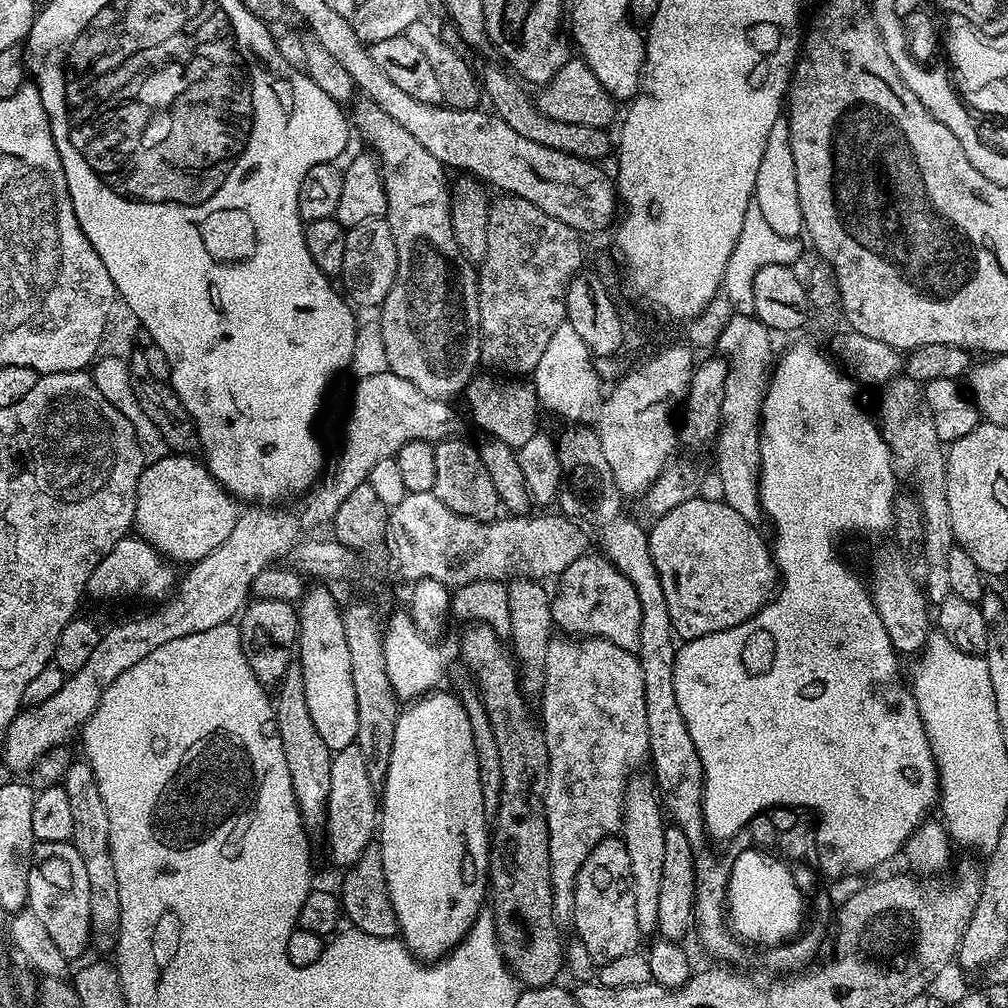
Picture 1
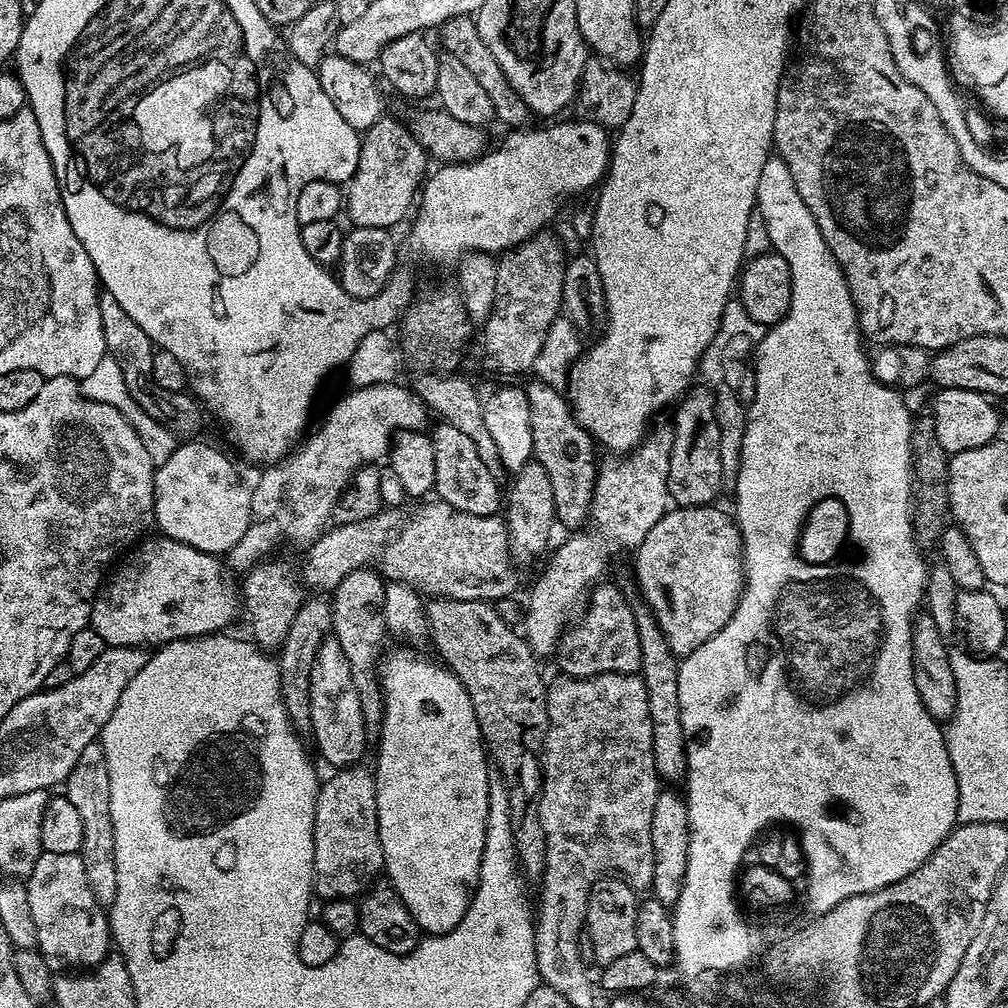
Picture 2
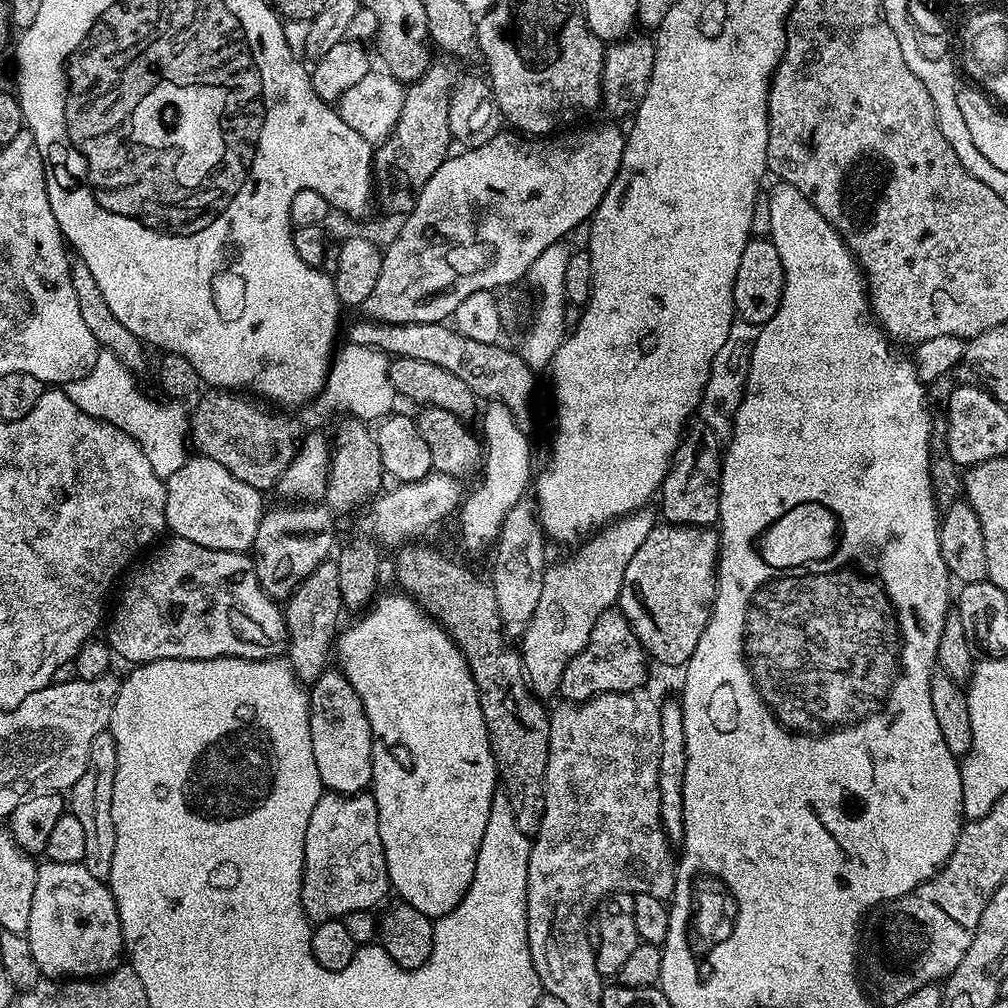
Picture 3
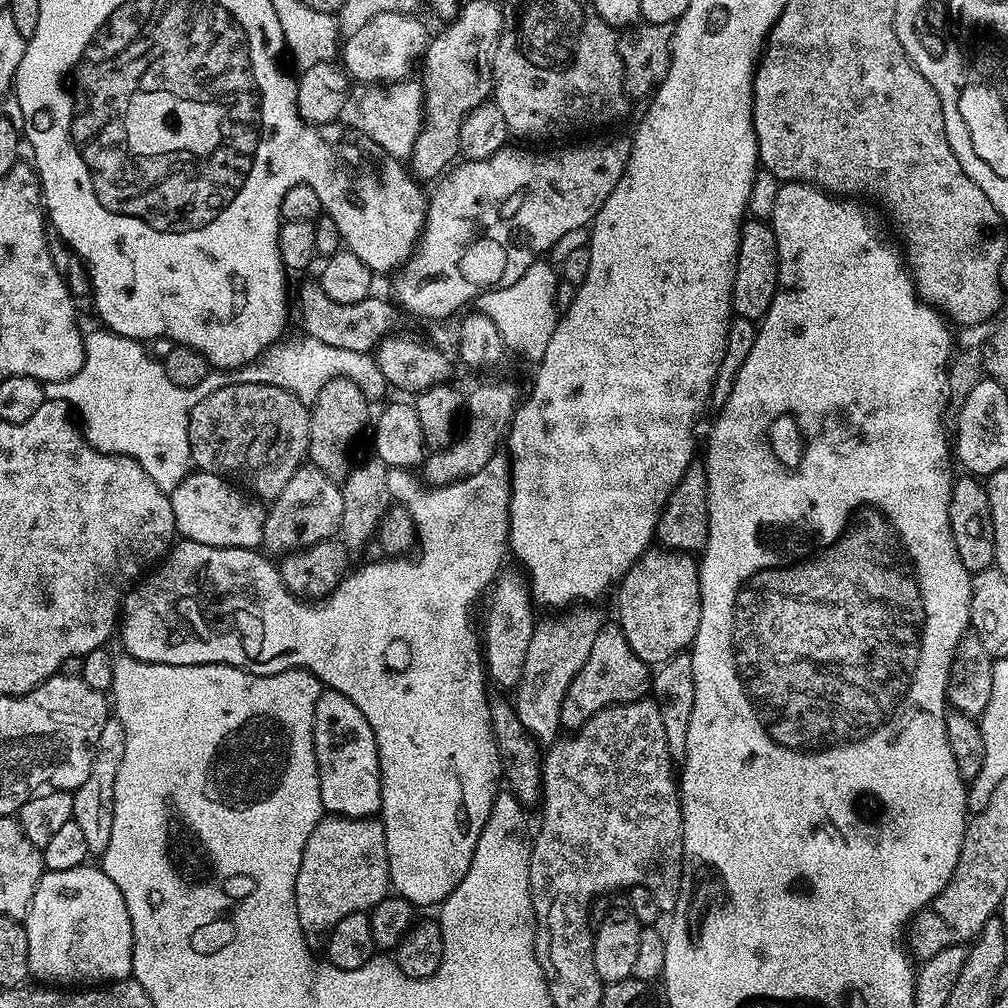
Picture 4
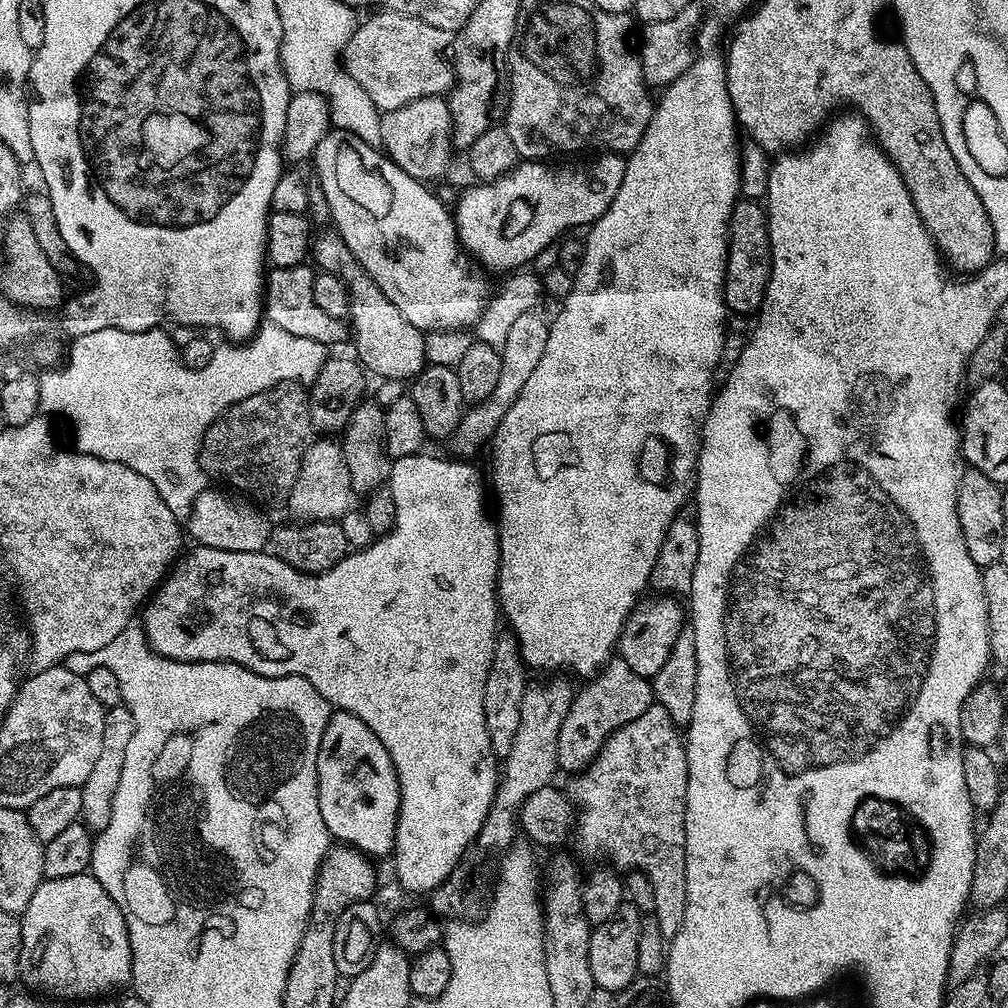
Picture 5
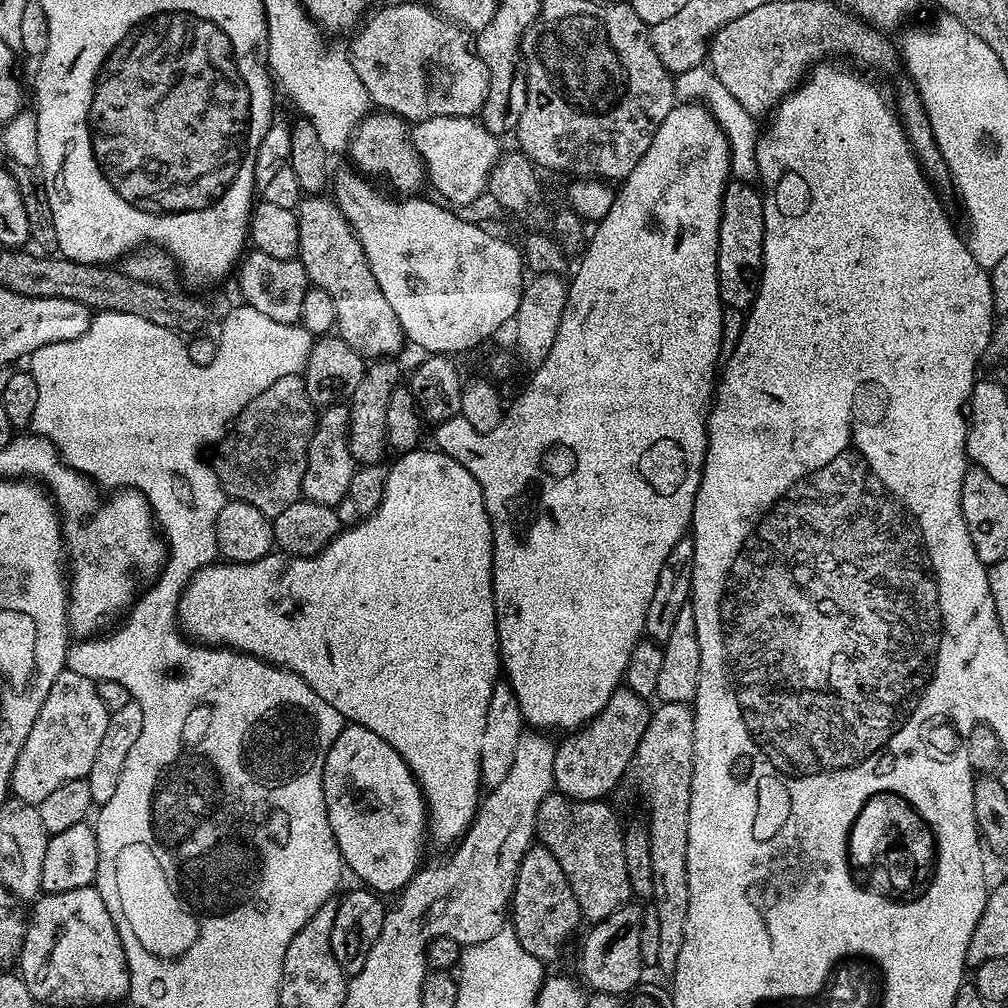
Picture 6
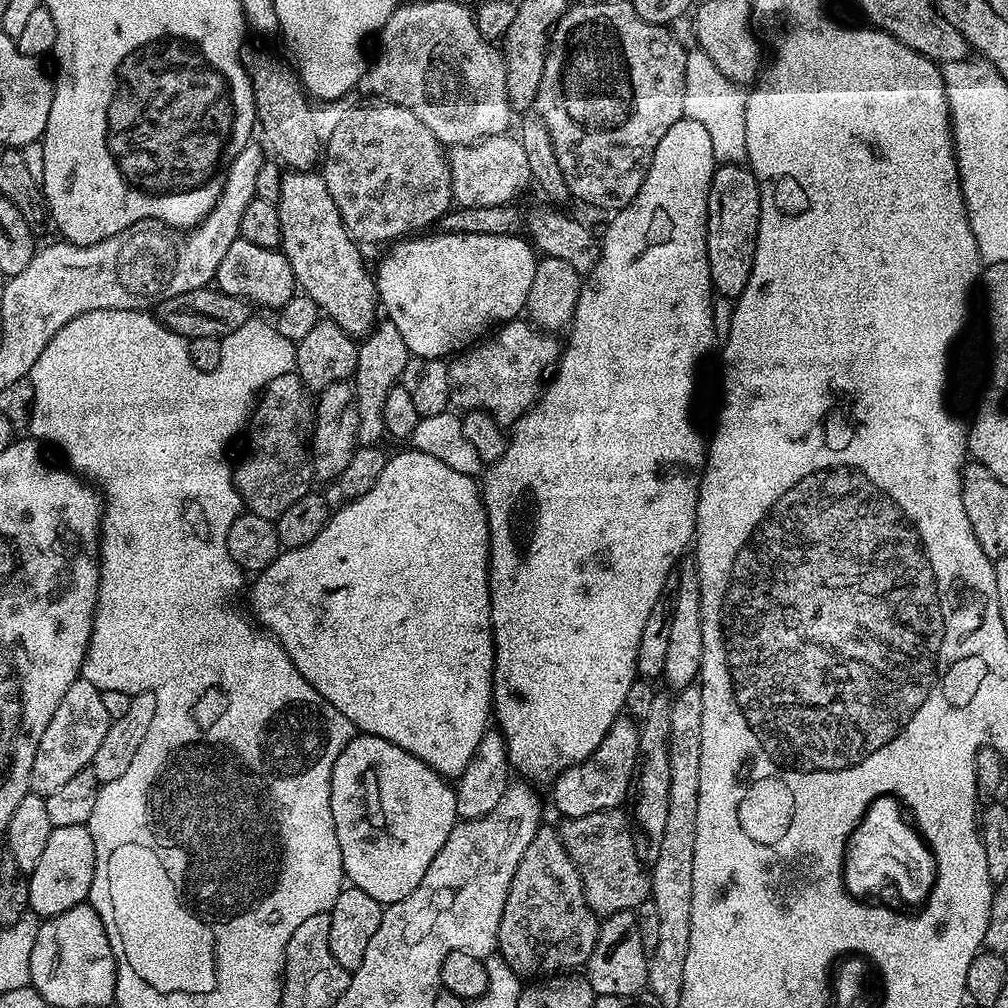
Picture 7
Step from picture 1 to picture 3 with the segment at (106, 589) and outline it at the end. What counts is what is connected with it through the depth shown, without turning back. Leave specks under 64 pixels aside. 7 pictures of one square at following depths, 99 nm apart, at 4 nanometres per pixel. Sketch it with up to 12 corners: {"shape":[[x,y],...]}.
{"shape":[[181,536],[119,585],[119,659],[285,655],[251,555]]}

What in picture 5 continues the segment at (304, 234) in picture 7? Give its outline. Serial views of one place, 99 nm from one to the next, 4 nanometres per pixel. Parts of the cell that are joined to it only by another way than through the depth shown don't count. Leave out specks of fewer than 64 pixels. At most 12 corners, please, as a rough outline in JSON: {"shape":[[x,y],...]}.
{"shape":[[334,230],[317,269],[348,287],[355,359],[384,380],[415,380],[425,333],[378,290]]}

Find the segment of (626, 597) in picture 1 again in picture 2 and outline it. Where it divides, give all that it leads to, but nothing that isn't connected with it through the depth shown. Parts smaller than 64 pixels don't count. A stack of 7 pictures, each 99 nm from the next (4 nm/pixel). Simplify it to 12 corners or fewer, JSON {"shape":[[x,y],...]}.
{"shape":[[615,583],[560,637],[565,677],[636,674],[638,626]]}

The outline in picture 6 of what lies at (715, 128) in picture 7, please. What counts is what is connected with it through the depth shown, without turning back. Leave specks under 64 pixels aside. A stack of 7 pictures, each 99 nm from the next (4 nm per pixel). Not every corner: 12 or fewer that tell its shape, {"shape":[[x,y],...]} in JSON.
{"shape":[[711,67],[675,73],[676,99],[718,122],[731,175],[760,179],[761,129]]}

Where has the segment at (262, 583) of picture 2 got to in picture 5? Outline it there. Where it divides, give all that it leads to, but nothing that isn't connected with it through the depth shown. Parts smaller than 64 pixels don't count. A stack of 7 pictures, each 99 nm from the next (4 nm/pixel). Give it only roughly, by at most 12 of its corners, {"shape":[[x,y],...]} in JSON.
{"shape":[[316,438],[286,507],[300,522],[353,507],[344,449]]}

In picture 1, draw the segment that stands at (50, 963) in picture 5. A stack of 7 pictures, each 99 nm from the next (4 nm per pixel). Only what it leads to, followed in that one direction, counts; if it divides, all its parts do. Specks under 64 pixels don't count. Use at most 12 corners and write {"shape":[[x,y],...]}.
{"shape":[[39,842],[28,908],[54,946],[90,948],[90,878],[71,842]]}

